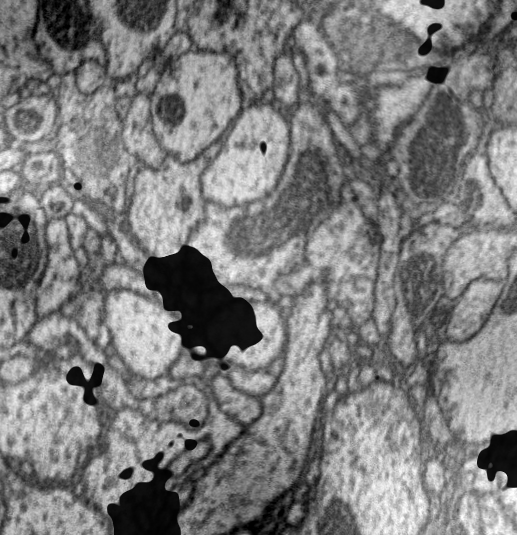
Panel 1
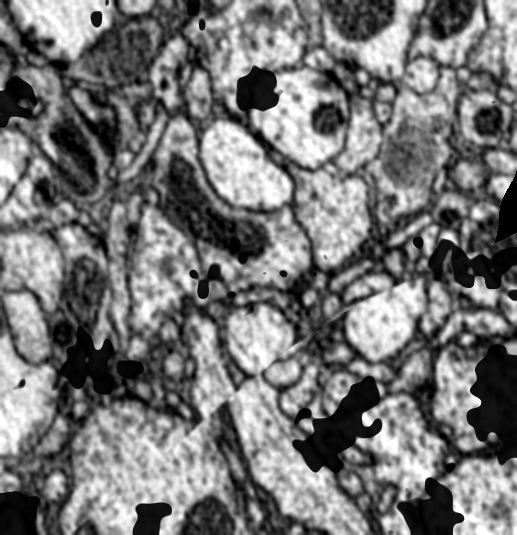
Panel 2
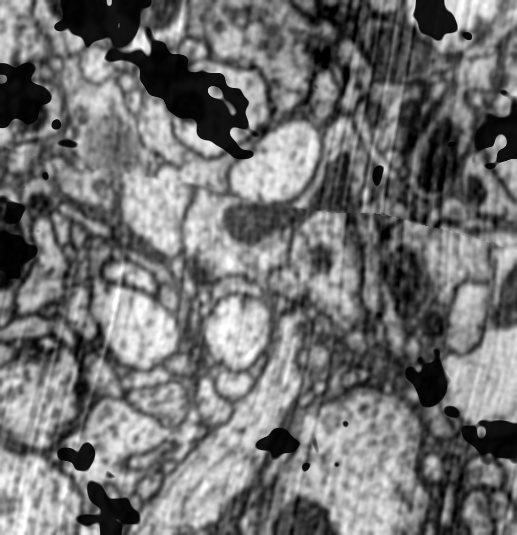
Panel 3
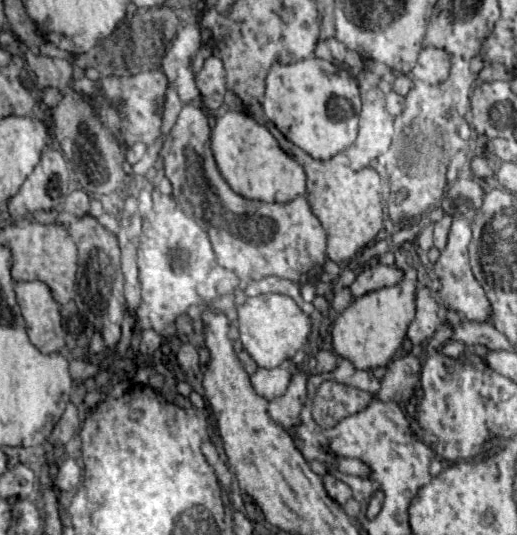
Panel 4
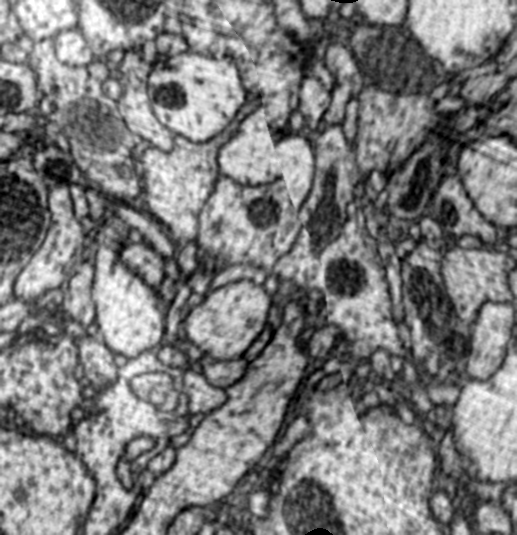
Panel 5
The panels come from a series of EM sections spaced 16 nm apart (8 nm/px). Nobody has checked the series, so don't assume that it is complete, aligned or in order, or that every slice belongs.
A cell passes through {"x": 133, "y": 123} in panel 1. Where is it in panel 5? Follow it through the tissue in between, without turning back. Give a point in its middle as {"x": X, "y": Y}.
{"x": 135, "y": 109}

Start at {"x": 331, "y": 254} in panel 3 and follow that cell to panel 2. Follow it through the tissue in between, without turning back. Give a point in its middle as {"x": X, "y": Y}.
{"x": 164, "y": 272}

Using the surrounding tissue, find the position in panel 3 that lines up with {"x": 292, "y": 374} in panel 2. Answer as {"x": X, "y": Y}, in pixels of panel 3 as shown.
{"x": 224, "y": 386}

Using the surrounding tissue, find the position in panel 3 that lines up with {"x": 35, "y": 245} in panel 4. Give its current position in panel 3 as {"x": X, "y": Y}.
{"x": 465, "y": 244}

